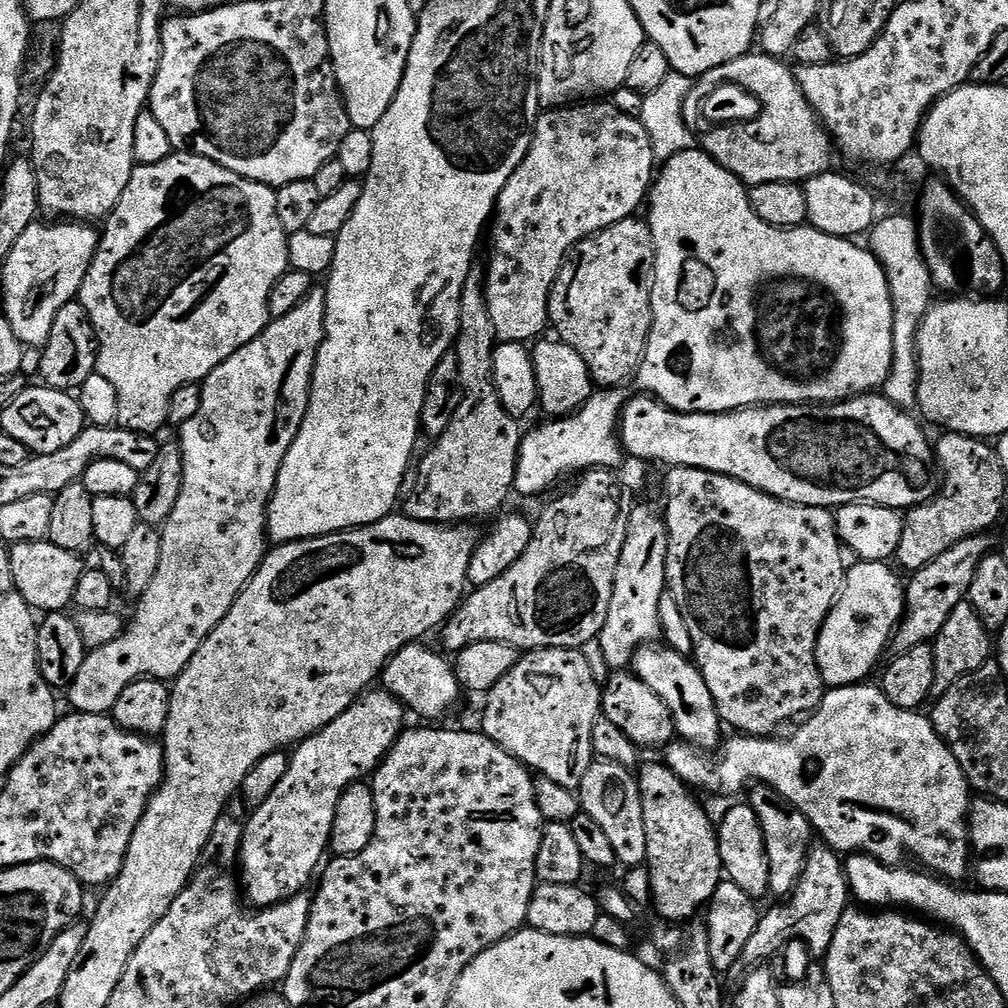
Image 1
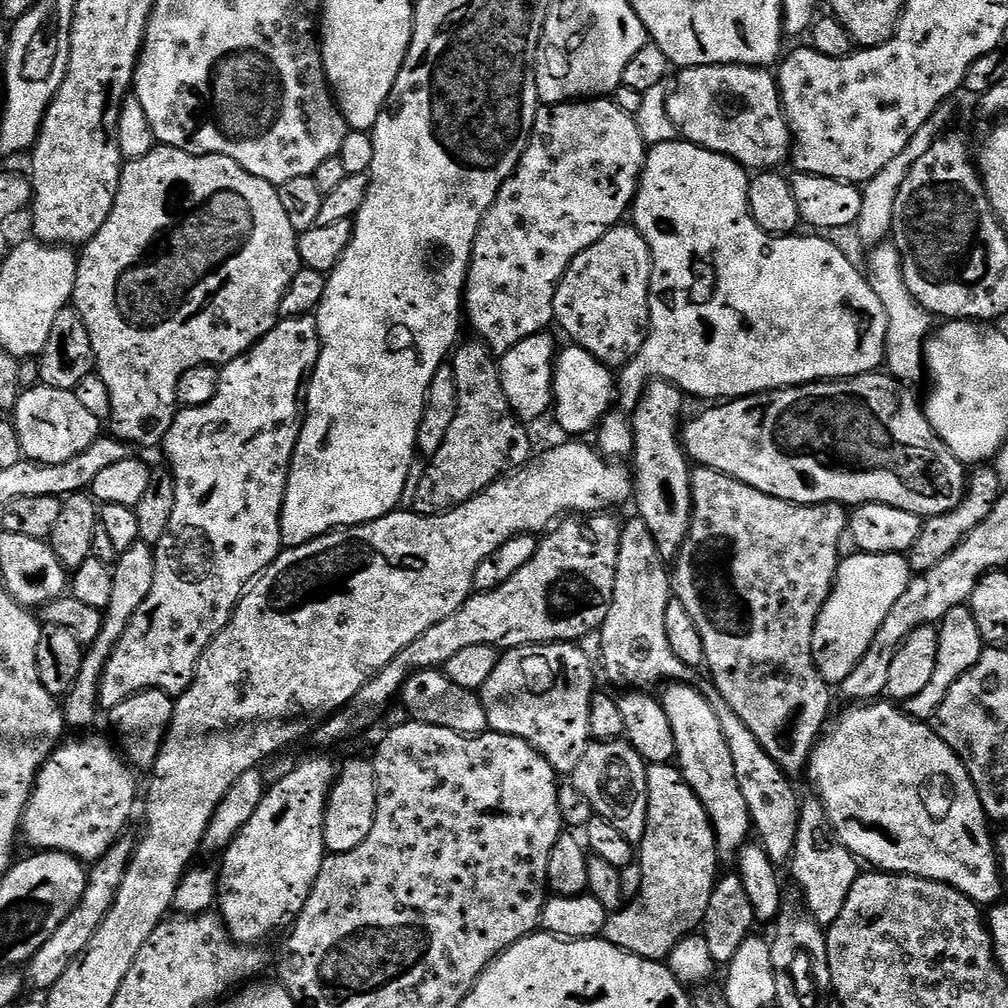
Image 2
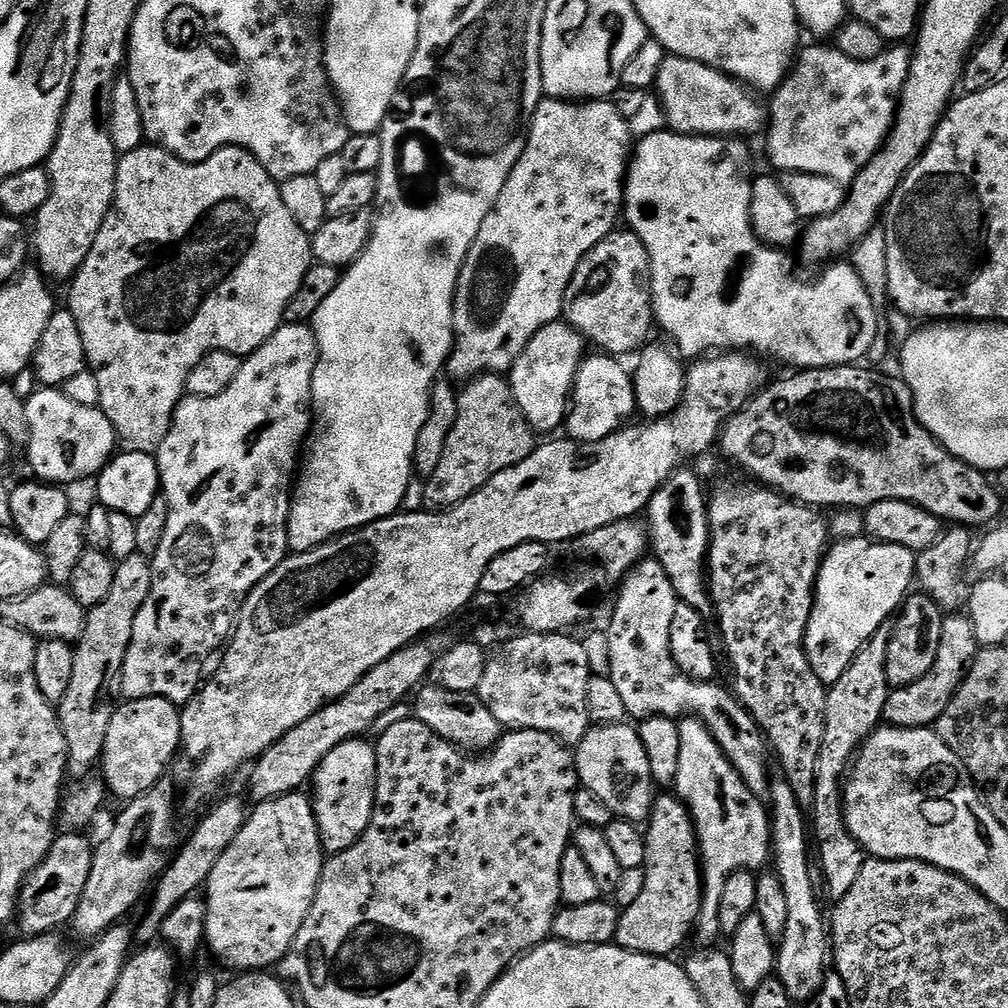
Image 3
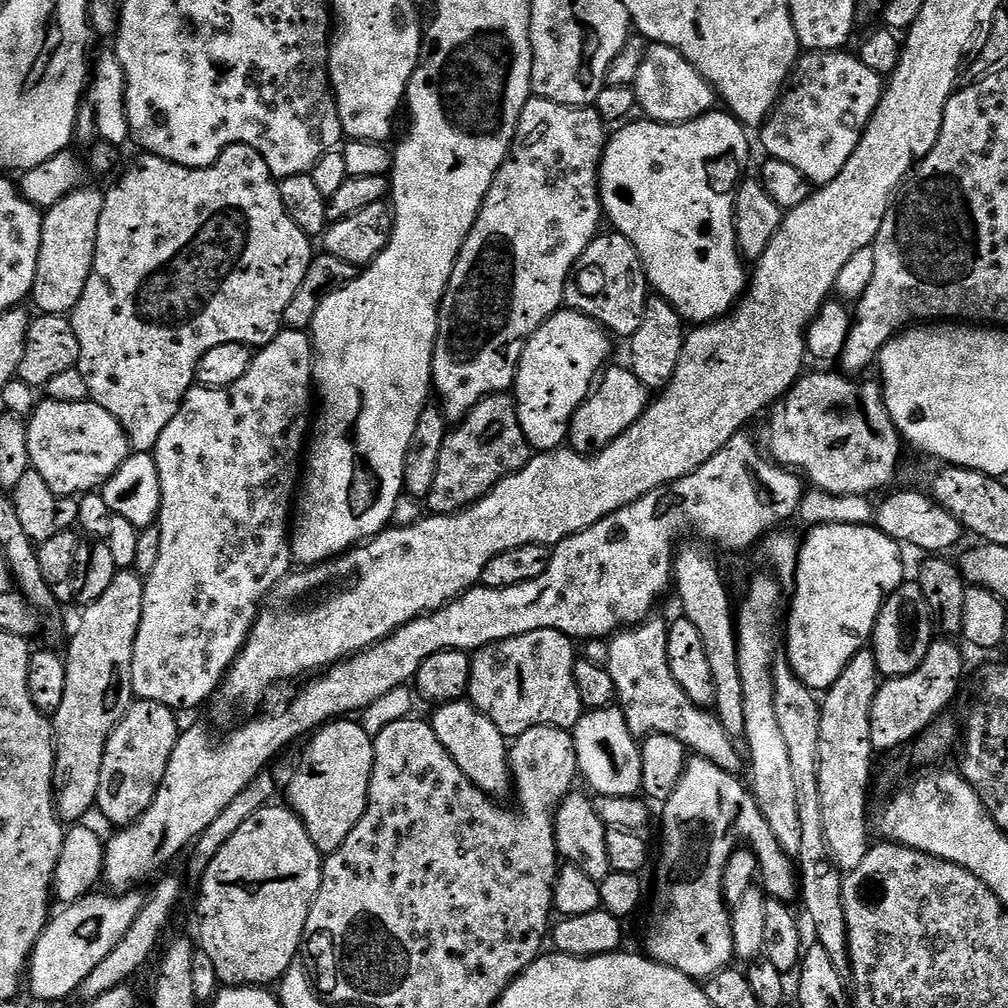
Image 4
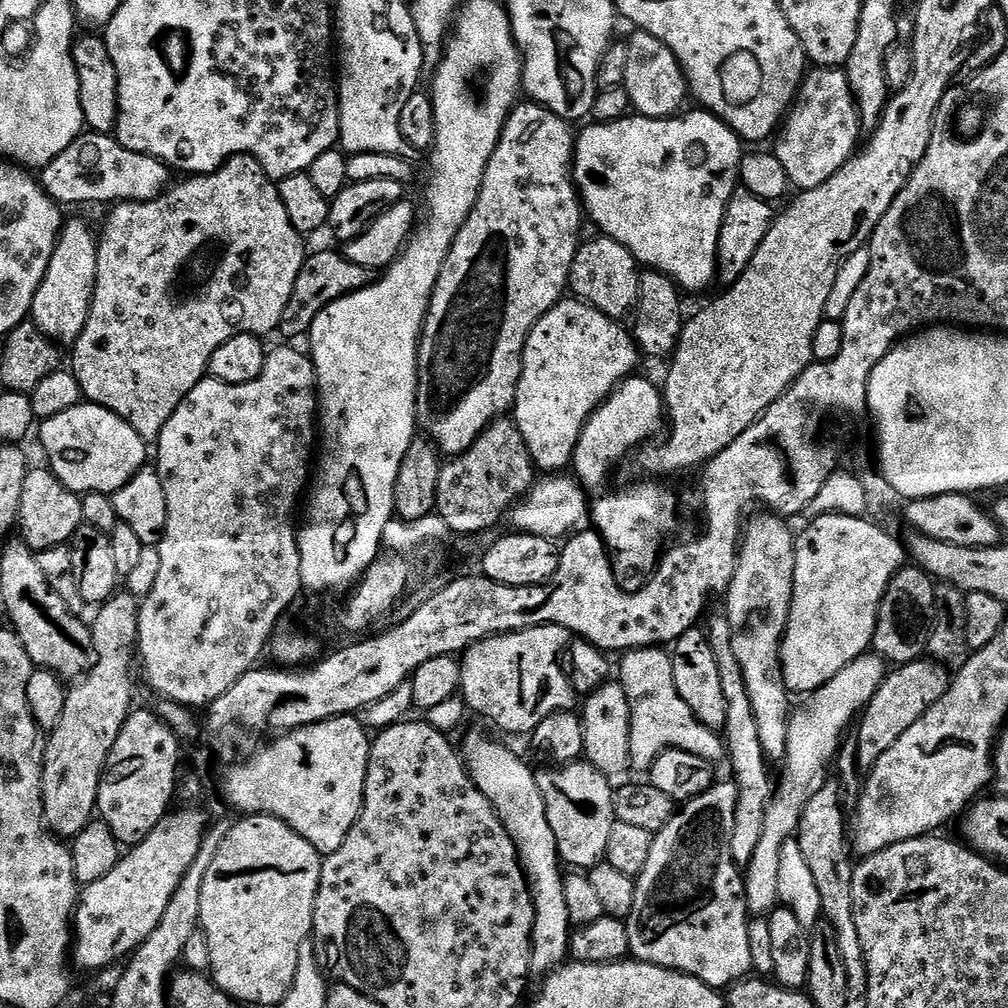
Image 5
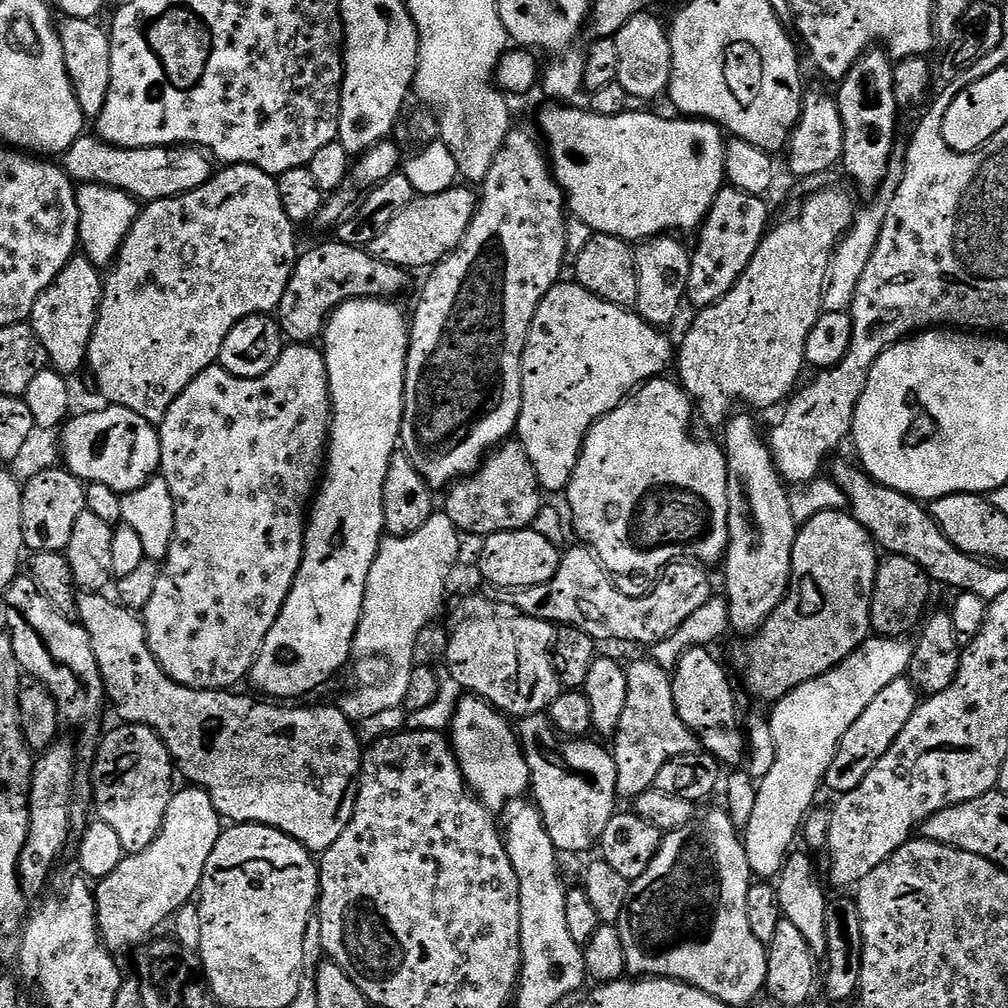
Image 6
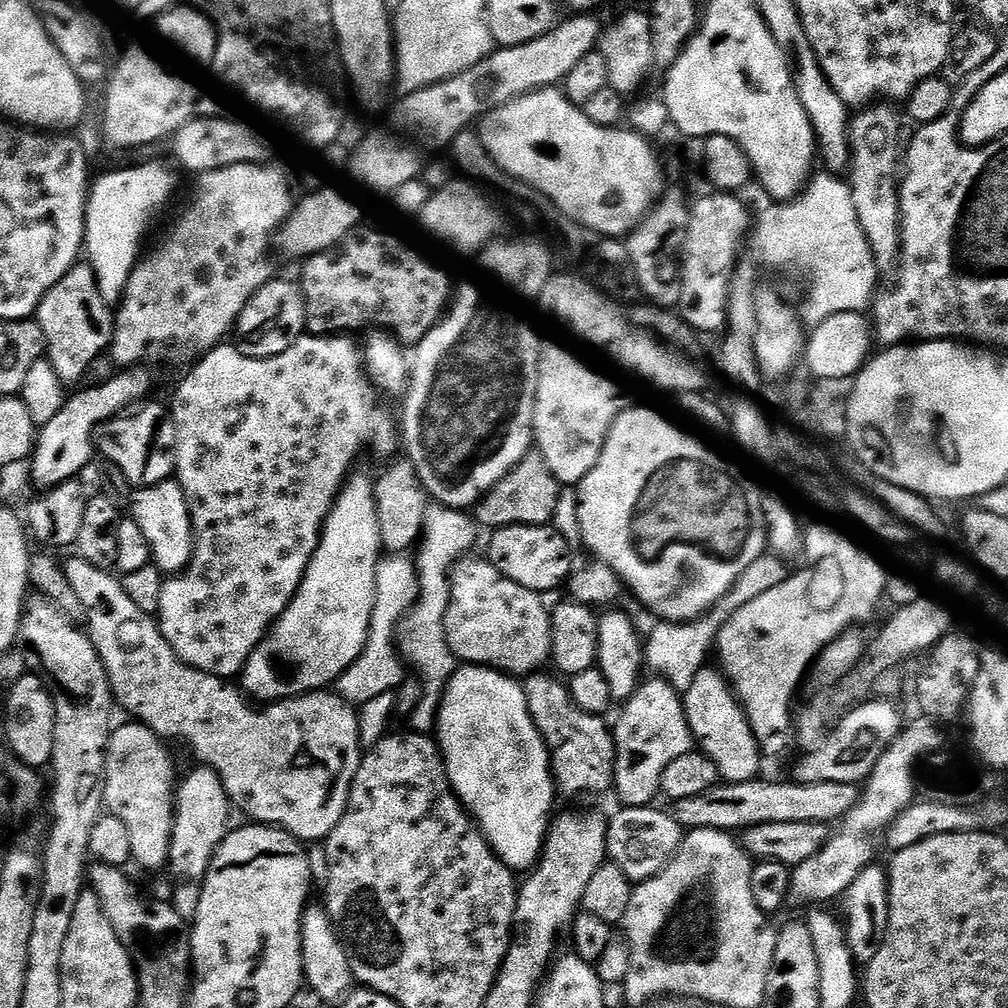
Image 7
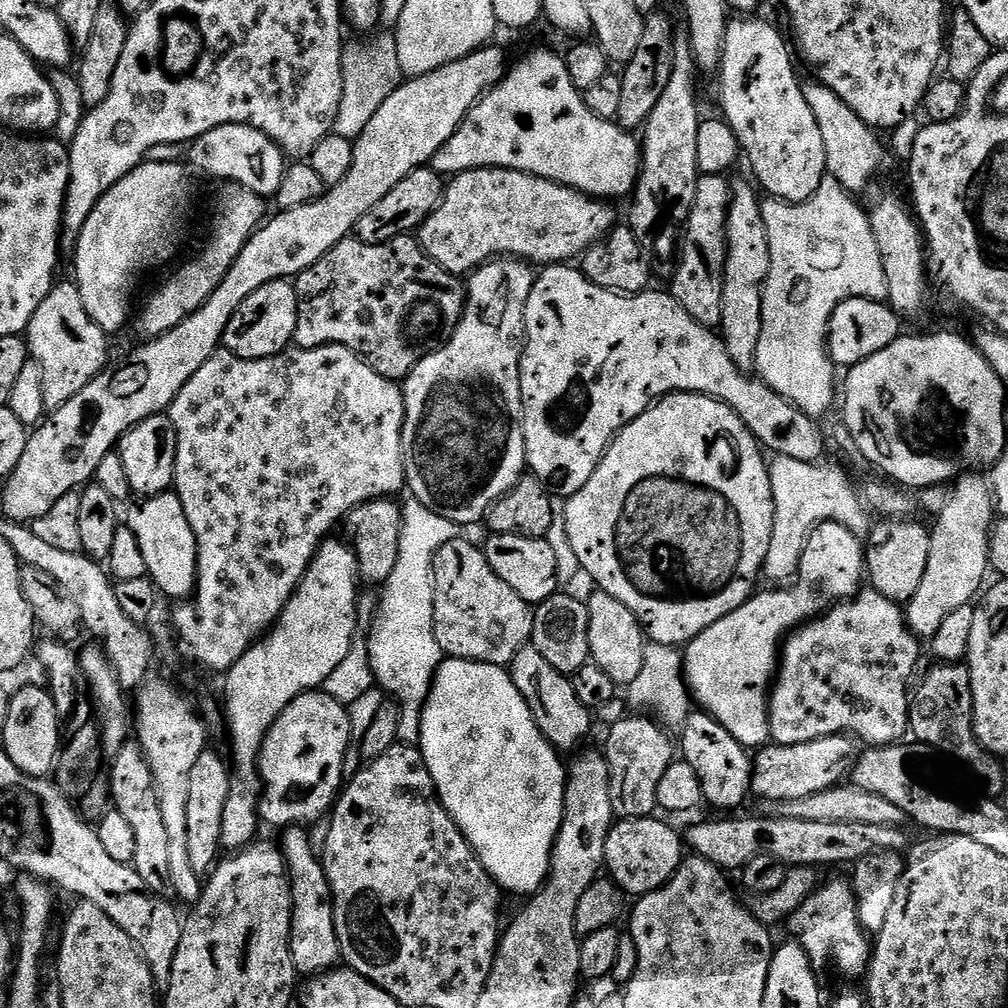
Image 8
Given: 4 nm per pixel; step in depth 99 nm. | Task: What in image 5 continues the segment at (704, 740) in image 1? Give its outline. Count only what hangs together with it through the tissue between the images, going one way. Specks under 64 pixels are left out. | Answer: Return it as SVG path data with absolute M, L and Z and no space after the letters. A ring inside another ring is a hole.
M717 782L712 785L710 790L706 790L698 798L689 800L673 815L669 823L660 832L653 835L652 845L650 846L650 859L646 861L646 866L640 871L640 875L635 877L634 906L630 910L626 921L628 933L630 934L630 953L635 959L643 960L646 964L657 964L670 969L671 972L685 972L686 975L698 978L702 983L708 984L711 988L717 990L727 989L733 982L745 979L752 972L750 934L748 933L750 913L748 903L744 900L744 876L742 875L741 865L734 862L730 852L730 842L728 841L728 835L732 832L731 822L736 813L736 786L735 783L727 783ZM718 821L724 825L721 826L720 833L717 836L712 836L712 830L717 828Z

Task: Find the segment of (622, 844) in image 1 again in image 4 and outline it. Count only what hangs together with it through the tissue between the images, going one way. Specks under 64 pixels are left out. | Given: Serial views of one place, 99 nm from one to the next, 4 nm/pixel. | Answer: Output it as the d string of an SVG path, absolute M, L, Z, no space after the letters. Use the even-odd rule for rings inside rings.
M619 707L585 711L571 729L578 754L579 775L597 796L636 796L642 789L642 754L638 738L626 726Z

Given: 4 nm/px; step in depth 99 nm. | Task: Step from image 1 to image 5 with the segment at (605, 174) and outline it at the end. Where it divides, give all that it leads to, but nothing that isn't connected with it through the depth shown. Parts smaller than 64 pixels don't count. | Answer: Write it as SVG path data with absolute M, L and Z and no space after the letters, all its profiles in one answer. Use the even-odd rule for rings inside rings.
M531 102L517 103L508 115L506 126L500 135L498 146L494 154L490 154L490 162L484 171L480 193L471 214L466 218L462 230L452 244L450 254L438 274L436 290L432 294L432 301L428 313L424 316L424 333L420 335L420 349L418 350L418 390L416 391L416 422L419 431L445 457L461 456L472 443L488 429L489 424L501 419L505 414L513 411L516 403L516 387L520 381L520 371L524 365L524 347L528 341L530 330L540 319L548 313L554 305L565 299L569 291L570 270L576 257L576 251L582 243L580 236L580 216L582 220L582 201L576 190L574 179L574 157L576 154L577 133L572 132L573 125L569 121L558 118L550 110L540 104Z

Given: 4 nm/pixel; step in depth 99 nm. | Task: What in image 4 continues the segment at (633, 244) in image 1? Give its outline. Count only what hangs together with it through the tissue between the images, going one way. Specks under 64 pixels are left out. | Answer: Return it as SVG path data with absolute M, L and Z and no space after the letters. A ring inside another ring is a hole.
M612 230L609 233L609 236L597 235L590 246L586 246L582 258L578 258L566 282L564 304L573 312L581 312L591 320L597 320L613 337L630 338L634 330L642 326L650 285L638 250L634 250L632 243L619 232Z

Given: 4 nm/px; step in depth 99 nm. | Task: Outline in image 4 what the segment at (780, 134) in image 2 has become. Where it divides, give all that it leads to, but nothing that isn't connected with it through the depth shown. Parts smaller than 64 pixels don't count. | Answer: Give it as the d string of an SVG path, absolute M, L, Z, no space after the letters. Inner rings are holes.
M649 43L646 58L642 58L642 70L634 85L636 103L643 115L658 124L685 124L705 116L717 107L718 97L715 88L678 50L665 44Z

